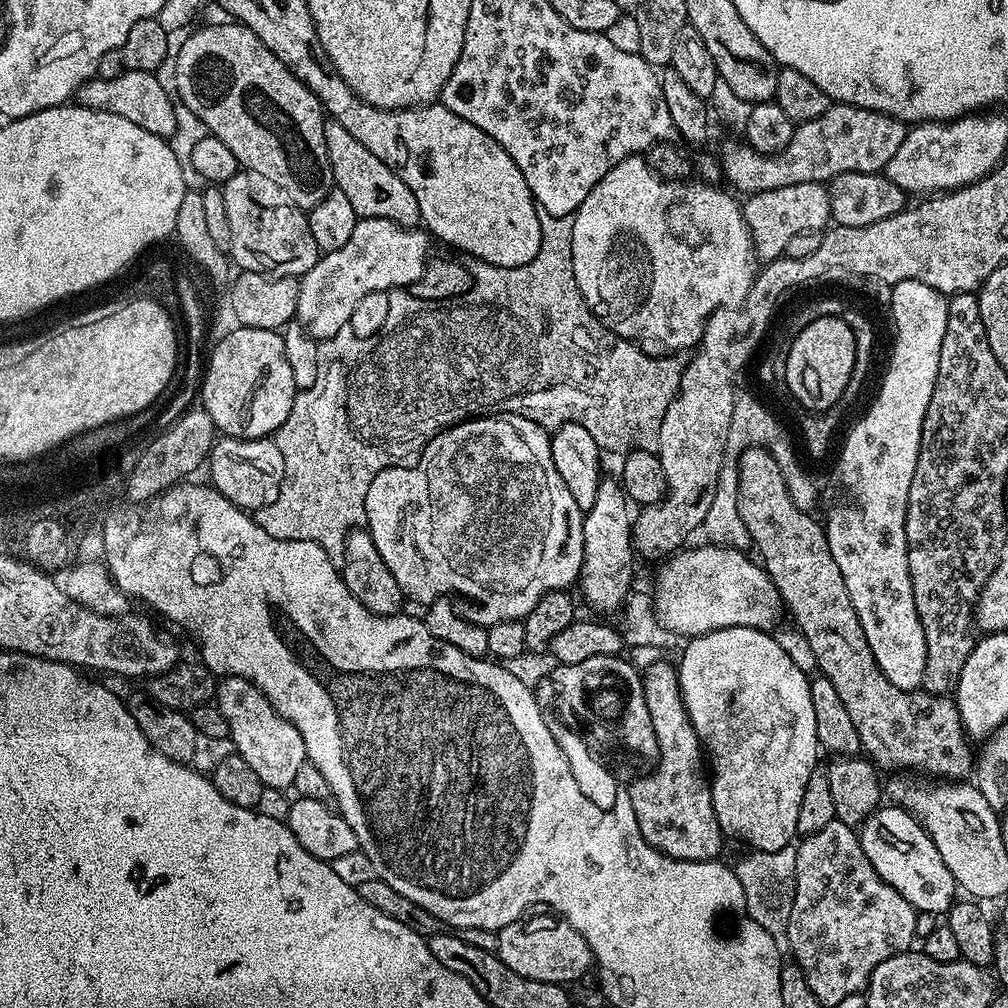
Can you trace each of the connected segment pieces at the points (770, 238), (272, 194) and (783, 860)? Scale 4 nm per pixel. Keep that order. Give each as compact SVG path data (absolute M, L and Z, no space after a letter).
M798 183L775 190L751 193L742 204L744 221L751 234L757 257L764 262L777 260L795 234L806 230L823 231L831 221L829 192L824 184Z
M237 170L234 178L223 184L224 201L226 202L226 219L230 221L230 260L237 269L246 272L260 272L268 277L290 276L299 278L305 276L309 270L320 261L322 255L320 247L308 232L308 217L305 209L297 206L295 202L282 190L282 186L274 186L270 178L262 178L262 174Z
M789 846L782 850L770 850L769 852L747 853L740 861L734 864L738 882L742 882L742 894L746 898L746 910L748 916L774 938L778 950L784 954L788 947L788 923L792 907L796 901L796 848Z

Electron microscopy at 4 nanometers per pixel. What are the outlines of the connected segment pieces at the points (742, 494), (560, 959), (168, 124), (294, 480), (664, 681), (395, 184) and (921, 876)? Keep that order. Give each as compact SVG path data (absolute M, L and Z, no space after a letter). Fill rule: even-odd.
M745 448L738 463L737 510L749 531L751 547L760 551L759 563L774 582L787 613L789 610L792 614L791 623L799 628L806 642L810 642L819 675L827 678L834 685L834 690L838 690L838 698L842 698L854 722L854 730L858 730L861 749L880 770L896 768L892 770L923 774L944 782L963 781L967 777L964 775L973 771L974 748L960 721L955 699L931 696L923 690L903 692L888 681L886 674L882 674L882 670L876 665L870 642L866 642L866 630L862 630L862 622L858 622L858 610L854 610L854 602L850 602L846 582L842 582L842 570L838 570L838 562L834 562L830 554L823 523L817 517L815 520L815 515L795 506L784 476L779 472L778 463L767 449Z
M529 910L523 912L517 920L501 928L498 933L498 946L495 951L500 961L514 974L522 974L522 978L534 978L534 982L550 982L551 984L575 985L583 981L584 976L594 968L592 951L562 916L551 910ZM540 911L540 912L536 912Z
M123 72L118 78L95 75L78 89L74 100L82 108L118 114L118 118L127 118L134 126L142 126L142 130L150 130L155 136L170 138L177 128L174 97L162 90L162 82L158 82L155 72Z
M543 250L542 258L534 254L534 258L526 262L526 266L499 268L493 264L473 263L471 265L472 289L466 294L457 296L454 300L427 300L413 296L411 291L403 288L394 288L388 292L390 314L386 314L386 322L382 322L382 330L378 330L378 334L360 340L352 333L351 328L346 327L338 330L338 334L334 334L330 339L319 341L317 382L306 390L297 391L290 414L286 414L286 422L282 422L282 426L274 434L278 450L282 450L284 463L282 490L278 490L278 498L274 498L270 506L260 508L254 513L256 524L262 526L262 530L266 530L270 538L314 542L322 546L322 550L326 550L330 559L339 561L344 554L344 537L363 521L366 502L365 484L387 468L411 468L413 464L419 462L420 453L439 432L478 416L497 414L525 416L549 430L555 430L562 424L577 424L586 426L586 430L590 430L590 438L594 438L594 442L605 453L627 454L638 448L647 452L653 451L660 437L662 418L680 389L680 379L684 373L684 367L688 365L689 357L684 354L651 356L650 353L642 351L639 344L623 340L621 336L611 332L589 310L588 303L582 298L578 290L578 282L574 278L572 264L566 266L566 262L562 260L562 264L558 266L560 274L568 274L566 278L536 278L534 276L534 272L552 272L552 270L542 270L542 268L548 268L550 264L552 260L544 258Z
M652 664L643 673L646 706L654 722L660 760L647 776L638 776L627 785L626 794L638 818L638 830L650 846L675 860L714 860L721 854L722 833L714 814L712 785L706 771L706 753L688 717L680 696L677 669L668 664Z
M329 119L324 126L324 137L326 154L332 167L333 185L342 194L346 194L350 206L354 206L357 217L365 220L389 220L404 228L421 223L418 202L414 194L410 194L410 186L406 186L406 182L402 182L402 178L398 178L398 174L394 174L394 170L390 170L386 162L374 158L374 154L370 154L370 150L366 150L366 146L362 146L362 142L358 142L358 138L350 134L350 130Z
M895 806L877 808L859 825L858 835L866 858L870 858L870 866L874 866L882 882L894 886L917 912L944 914L956 903L958 889L954 874L946 870L938 846L934 846L926 830L907 810Z

